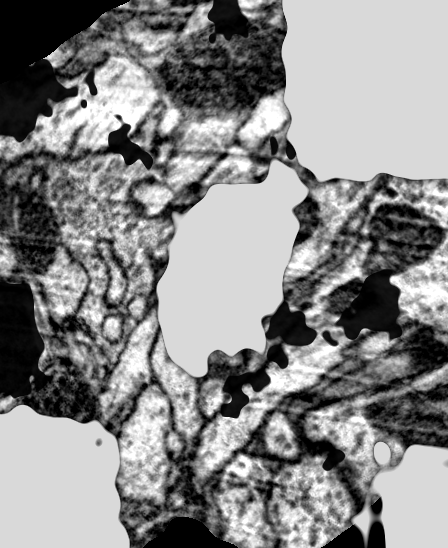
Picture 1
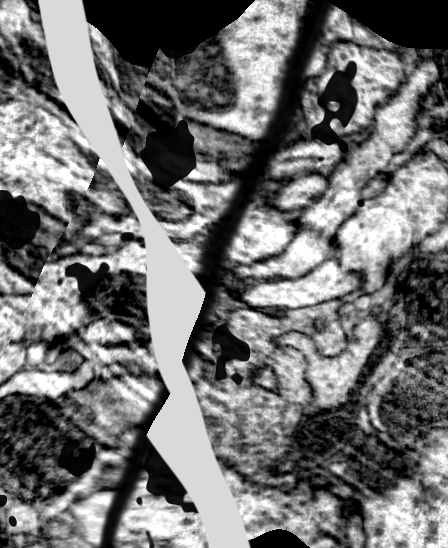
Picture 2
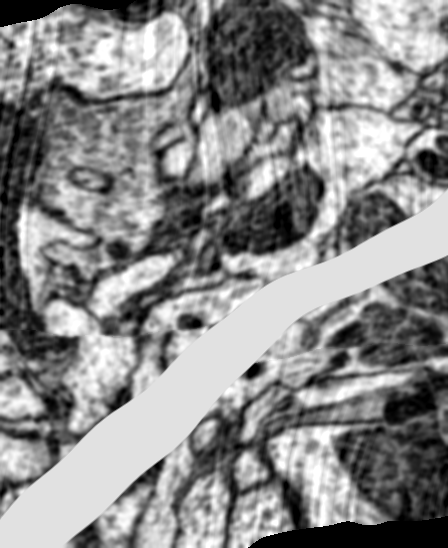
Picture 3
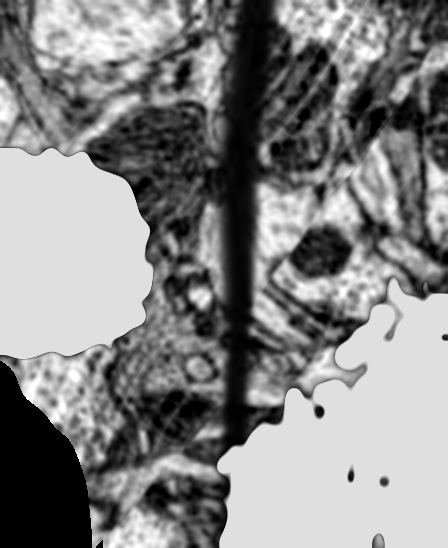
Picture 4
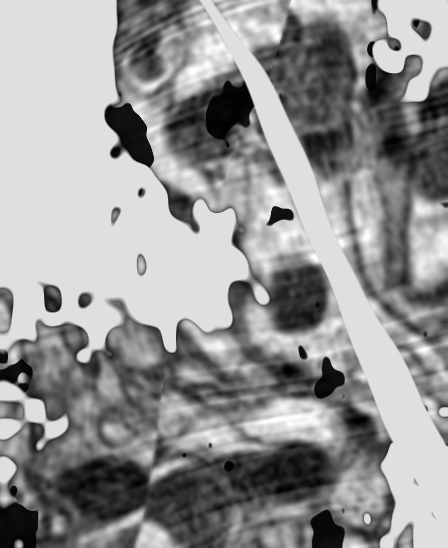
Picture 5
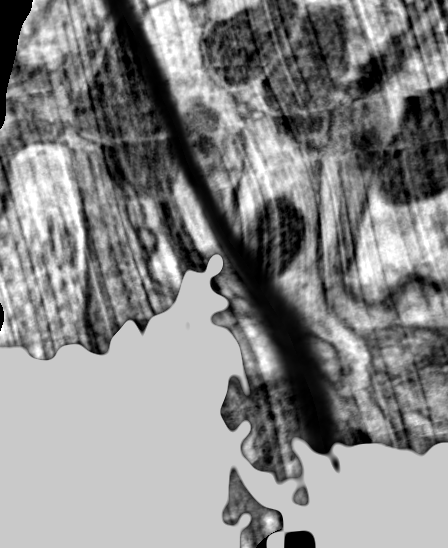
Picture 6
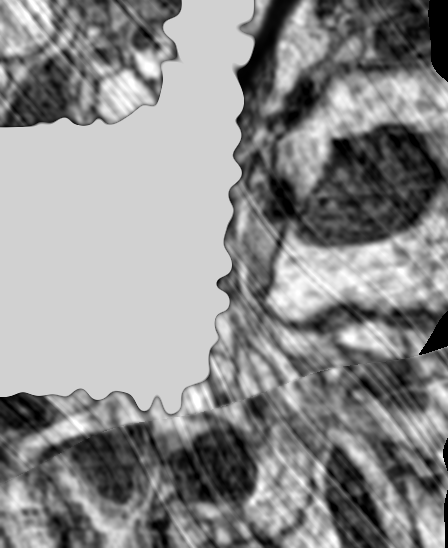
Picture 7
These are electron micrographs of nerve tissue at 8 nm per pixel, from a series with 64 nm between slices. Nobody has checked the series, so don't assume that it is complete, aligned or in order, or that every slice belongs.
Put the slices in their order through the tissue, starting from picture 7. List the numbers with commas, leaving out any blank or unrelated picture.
7, 6, 5, 4, 3, 2, 1

